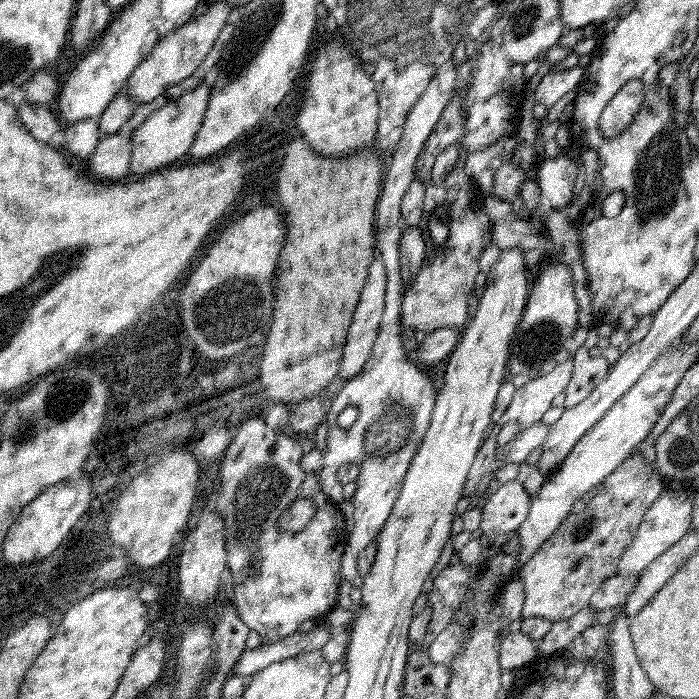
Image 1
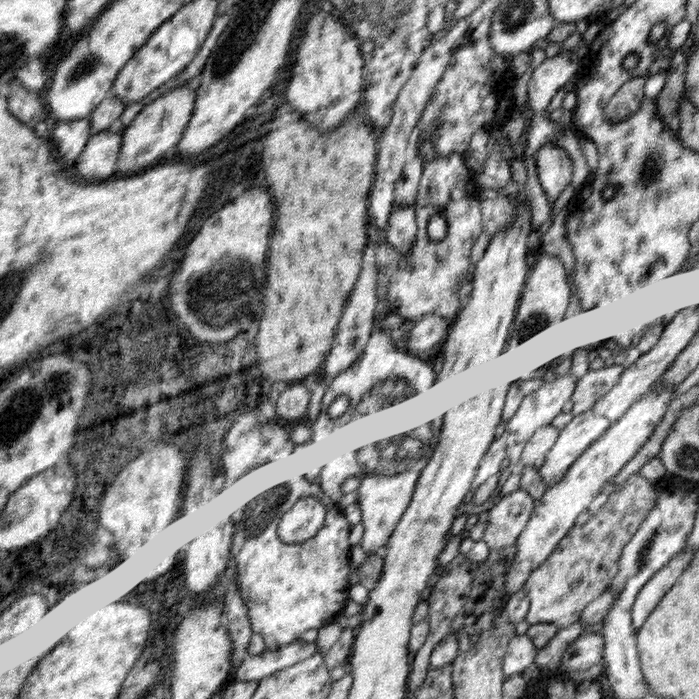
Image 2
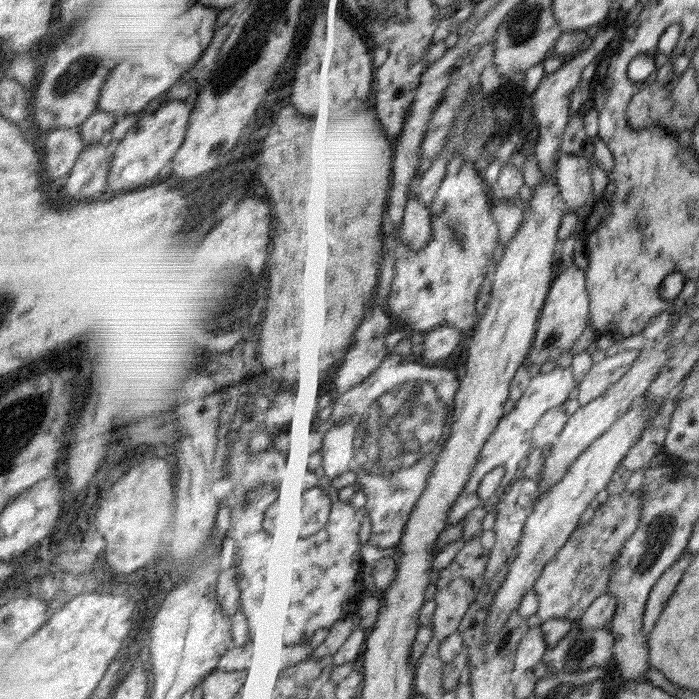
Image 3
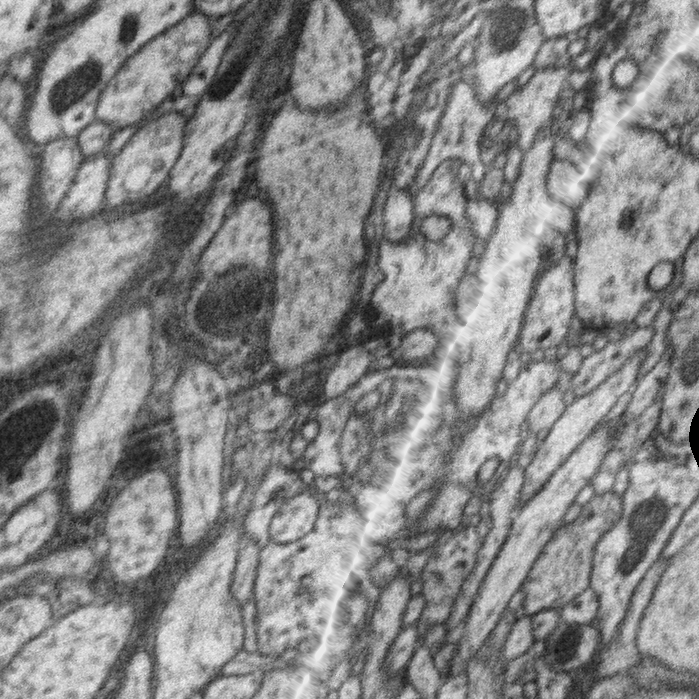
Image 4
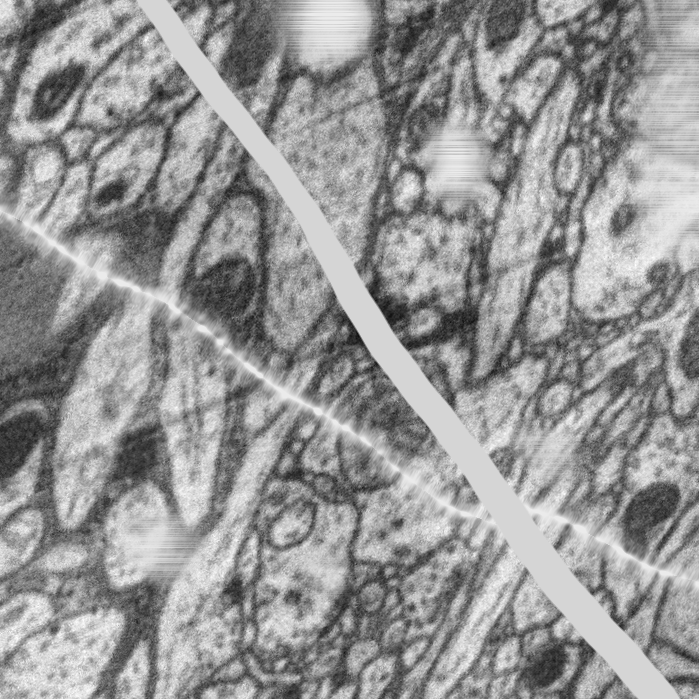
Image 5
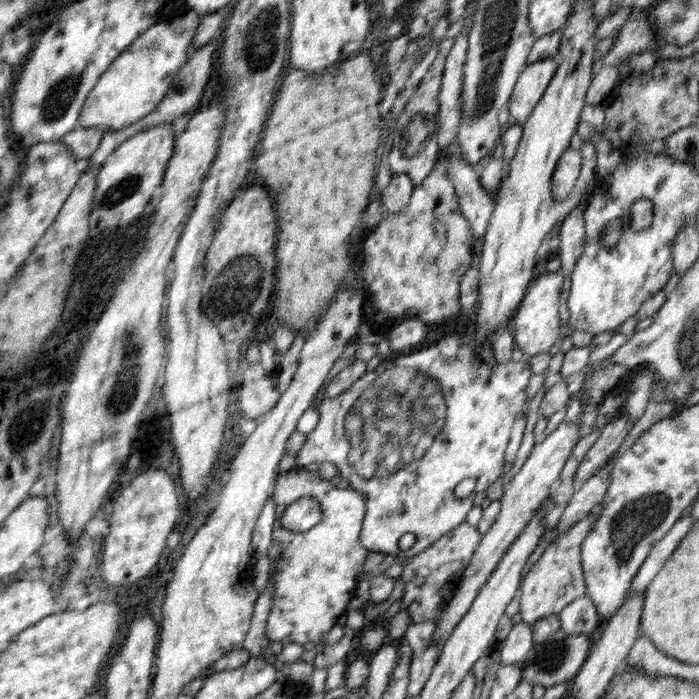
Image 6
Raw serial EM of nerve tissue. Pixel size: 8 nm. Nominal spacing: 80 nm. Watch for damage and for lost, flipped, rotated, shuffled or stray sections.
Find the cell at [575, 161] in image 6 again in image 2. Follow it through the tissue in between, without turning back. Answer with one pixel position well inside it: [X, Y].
[555, 166]

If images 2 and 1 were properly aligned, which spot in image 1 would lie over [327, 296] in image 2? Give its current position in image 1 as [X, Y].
[333, 307]

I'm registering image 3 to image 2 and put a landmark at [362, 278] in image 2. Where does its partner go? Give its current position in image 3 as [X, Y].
[380, 290]

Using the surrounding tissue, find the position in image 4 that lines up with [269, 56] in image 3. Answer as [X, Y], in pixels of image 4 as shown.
[269, 62]

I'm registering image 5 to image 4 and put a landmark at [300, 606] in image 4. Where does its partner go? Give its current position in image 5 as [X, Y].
[292, 614]

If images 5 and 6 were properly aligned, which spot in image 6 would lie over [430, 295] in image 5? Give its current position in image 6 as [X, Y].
[420, 308]

